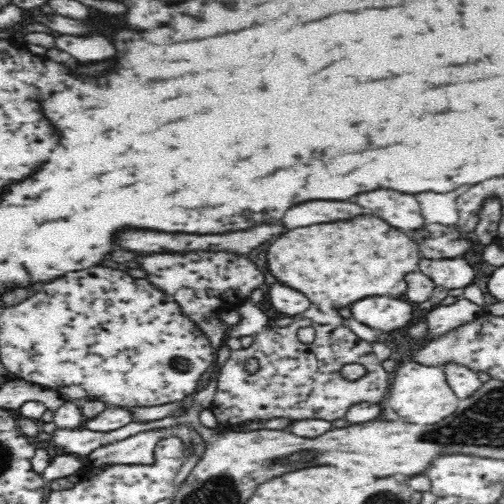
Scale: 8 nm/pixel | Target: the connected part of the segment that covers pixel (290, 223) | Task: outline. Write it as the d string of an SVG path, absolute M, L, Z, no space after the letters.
M308 202L298 208L292 208L290 214L286 214L284 224L288 228L296 226L312 226L312 224L328 224L328 222L340 222L340 220L354 220L358 216L364 216L366 212L358 204L348 202Z

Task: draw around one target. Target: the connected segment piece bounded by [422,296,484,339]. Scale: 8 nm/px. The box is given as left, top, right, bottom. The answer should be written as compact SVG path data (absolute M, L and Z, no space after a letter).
M464 296L456 300L454 304L438 304L422 316L428 322L427 326L430 334L427 338L438 338L438 336L446 334L449 330L472 322L476 316L484 313L483 307L471 302Z

